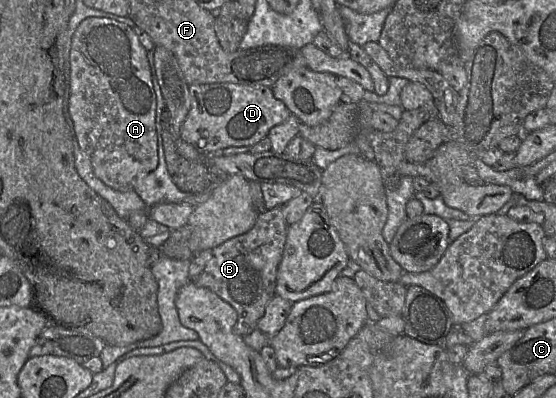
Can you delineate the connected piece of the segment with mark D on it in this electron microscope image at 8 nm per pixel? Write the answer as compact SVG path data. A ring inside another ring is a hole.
M234 83L189 85L190 110L181 127L181 138L203 154L221 154L228 147L251 146L270 129L286 121L291 113L275 98L272 87Z

